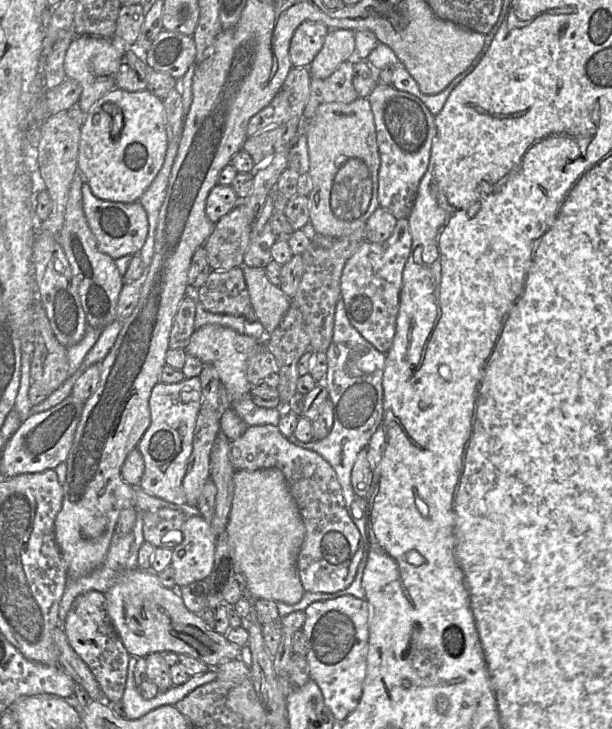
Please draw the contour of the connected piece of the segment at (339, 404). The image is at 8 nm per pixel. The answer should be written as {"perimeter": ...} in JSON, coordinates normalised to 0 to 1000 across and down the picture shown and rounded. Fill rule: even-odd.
{"perimeter":[[[556,409],[546,432],[544,462],[533,481],[536,508],[531,523],[538,547],[544,556],[544,586],[534,599],[497,608],[482,598],[471,599],[472,605],[492,615],[513,619],[525,624],[549,647],[559,669],[567,702],[587,727],[592,738],[592,765],[580,793],[574,802],[562,809],[546,813],[498,812],[490,826],[480,830],[451,826],[458,848],[484,838],[498,838],[511,826],[547,822],[560,816],[596,820],[592,790],[601,767],[601,733],[598,720],[598,686],[580,678],[574,649],[585,623],[600,616],[603,605],[618,588],[626,572],[626,513],[631,486],[619,483],[574,446],[562,414]]]}

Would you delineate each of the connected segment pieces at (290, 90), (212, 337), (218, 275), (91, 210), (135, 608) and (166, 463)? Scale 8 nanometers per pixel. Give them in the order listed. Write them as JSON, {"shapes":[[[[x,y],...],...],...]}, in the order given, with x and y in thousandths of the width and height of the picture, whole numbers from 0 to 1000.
{"shapes":[[[[477,92],[441,141],[408,162],[404,187],[462,170],[479,160],[493,160],[507,133],[507,112],[503,93]]],[[[338,444],[319,451],[302,483],[327,492],[332,499],[348,501],[356,510],[361,527],[369,532],[377,547],[391,547],[408,543],[412,528],[404,520],[404,494],[420,469],[422,466],[413,462],[377,450],[356,444]]],[[[394,366],[346,370],[324,403],[333,424],[345,429],[397,433],[412,422]]],[[[141,248],[134,252],[132,263],[141,303],[162,342],[186,357],[203,350],[225,348],[242,317],[240,294],[229,277],[199,278],[158,272]]],[[[206,782],[170,815],[175,841],[212,900],[239,901],[253,894],[283,893],[314,900],[343,918],[392,903],[394,888],[376,881],[369,871],[342,863],[327,844],[302,831],[292,812],[268,805],[248,782]]],[[[325,517],[302,519],[284,527],[253,527],[243,546],[245,583],[222,613],[237,638],[229,669],[288,693],[304,691],[299,657],[314,620],[317,588],[328,561],[328,543]]]]}

